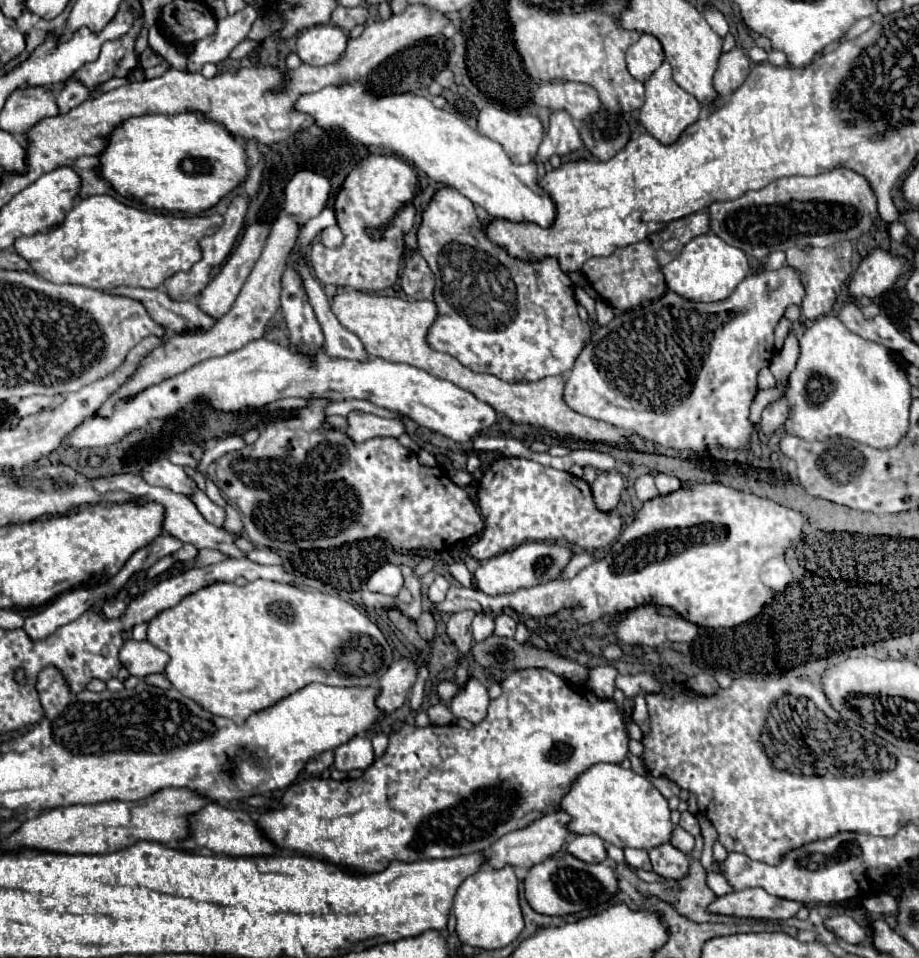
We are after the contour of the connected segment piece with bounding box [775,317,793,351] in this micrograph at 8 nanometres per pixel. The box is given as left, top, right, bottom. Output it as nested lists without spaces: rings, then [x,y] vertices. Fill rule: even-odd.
[[[783,317],[783,319],[779,321],[777,329],[775,329],[775,349],[777,349],[777,351],[783,347],[783,341],[785,341],[785,337],[791,333],[791,329],[793,329],[793,323],[791,323],[787,317]]]

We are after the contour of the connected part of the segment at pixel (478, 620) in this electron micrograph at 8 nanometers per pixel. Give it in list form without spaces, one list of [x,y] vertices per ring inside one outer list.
[[[485,613],[475,615],[475,619],[473,619],[473,637],[475,637],[477,643],[481,639],[487,639],[489,635],[493,635],[493,629],[495,629],[495,621],[493,621],[491,615],[485,615]]]

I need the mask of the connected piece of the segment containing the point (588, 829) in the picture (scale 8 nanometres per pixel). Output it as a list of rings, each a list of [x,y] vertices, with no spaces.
[[[597,763],[591,769],[587,769],[571,787],[571,791],[563,797],[561,809],[567,811],[573,821],[571,821],[571,831],[585,835],[585,833],[595,833],[603,841],[613,843],[617,847],[637,847],[637,849],[653,849],[659,847],[661,843],[669,843],[675,825],[671,823],[671,811],[667,805],[667,799],[659,793],[653,783],[647,781],[647,777],[637,775],[631,769],[623,769],[621,765],[615,763]]]

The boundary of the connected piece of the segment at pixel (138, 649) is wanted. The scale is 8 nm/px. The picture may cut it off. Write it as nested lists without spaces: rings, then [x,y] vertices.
[[[135,639],[125,641],[119,659],[131,675],[141,679],[151,673],[163,673],[165,663],[169,663],[169,655],[165,655],[165,651],[153,647],[149,641],[135,641]]]

